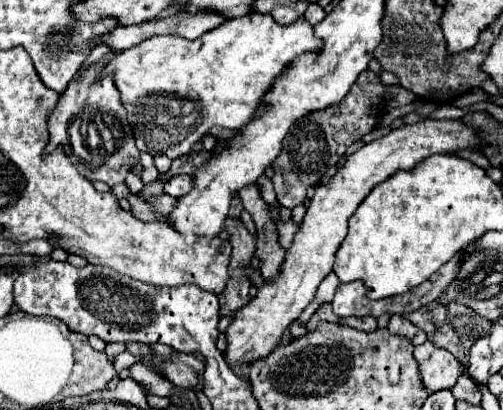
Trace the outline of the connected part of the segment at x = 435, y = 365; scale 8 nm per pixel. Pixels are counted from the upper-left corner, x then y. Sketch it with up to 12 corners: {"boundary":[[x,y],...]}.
{"boundary":[[431,341],[415,347],[429,393],[451,389],[467,365]]}

